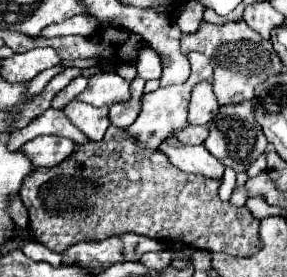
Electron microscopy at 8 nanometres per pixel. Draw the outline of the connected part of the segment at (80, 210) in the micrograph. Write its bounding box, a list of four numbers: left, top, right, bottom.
[20,127,262,257]

